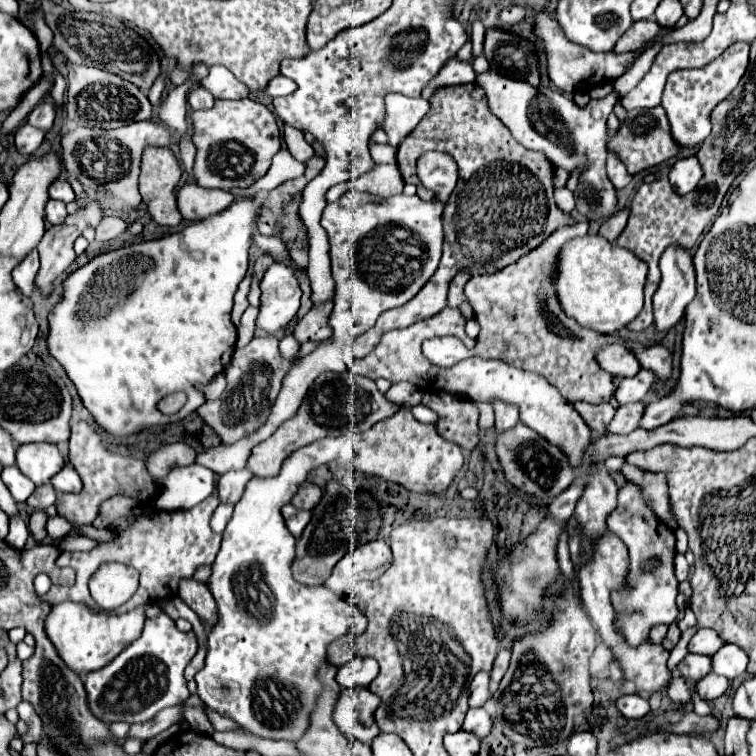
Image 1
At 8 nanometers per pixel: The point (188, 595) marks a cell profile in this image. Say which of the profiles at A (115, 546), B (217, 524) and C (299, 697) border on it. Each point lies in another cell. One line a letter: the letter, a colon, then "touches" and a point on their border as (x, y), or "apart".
A: touches (180, 581)
B: apart
C: touches (215, 604)

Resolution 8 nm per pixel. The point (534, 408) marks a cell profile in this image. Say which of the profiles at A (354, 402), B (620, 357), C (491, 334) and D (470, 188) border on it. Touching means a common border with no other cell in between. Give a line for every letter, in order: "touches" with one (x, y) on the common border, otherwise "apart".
A: touches (361, 374)
B: apart
C: touches (527, 370)
D: touches (397, 328)

